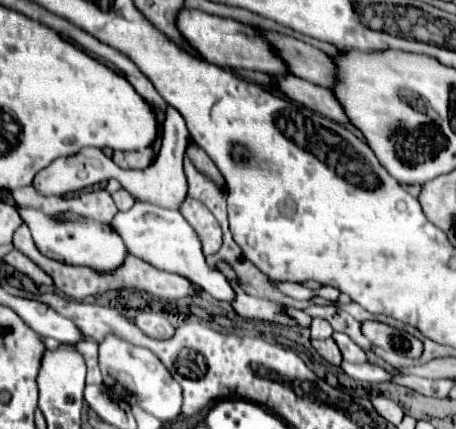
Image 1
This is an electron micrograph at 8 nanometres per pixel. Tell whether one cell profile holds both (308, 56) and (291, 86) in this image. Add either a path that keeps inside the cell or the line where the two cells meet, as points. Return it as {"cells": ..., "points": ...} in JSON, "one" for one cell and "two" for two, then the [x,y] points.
{"cells":"two","points":[[289,74],[301,77],[305,80],[310,80],[312,83],[320,84],[322,87],[327,87],[328,89],[333,90]]}

